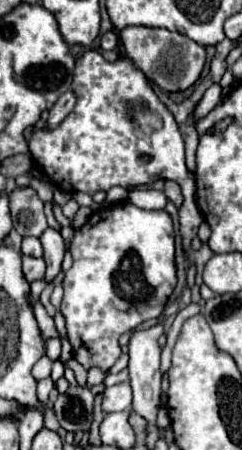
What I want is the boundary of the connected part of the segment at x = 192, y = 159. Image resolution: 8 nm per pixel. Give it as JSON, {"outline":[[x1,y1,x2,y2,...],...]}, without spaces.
{"outline":[[192,117,184,125,186,129,186,167,194,173,196,171,196,145,198,145,198,133,192,125]]}

